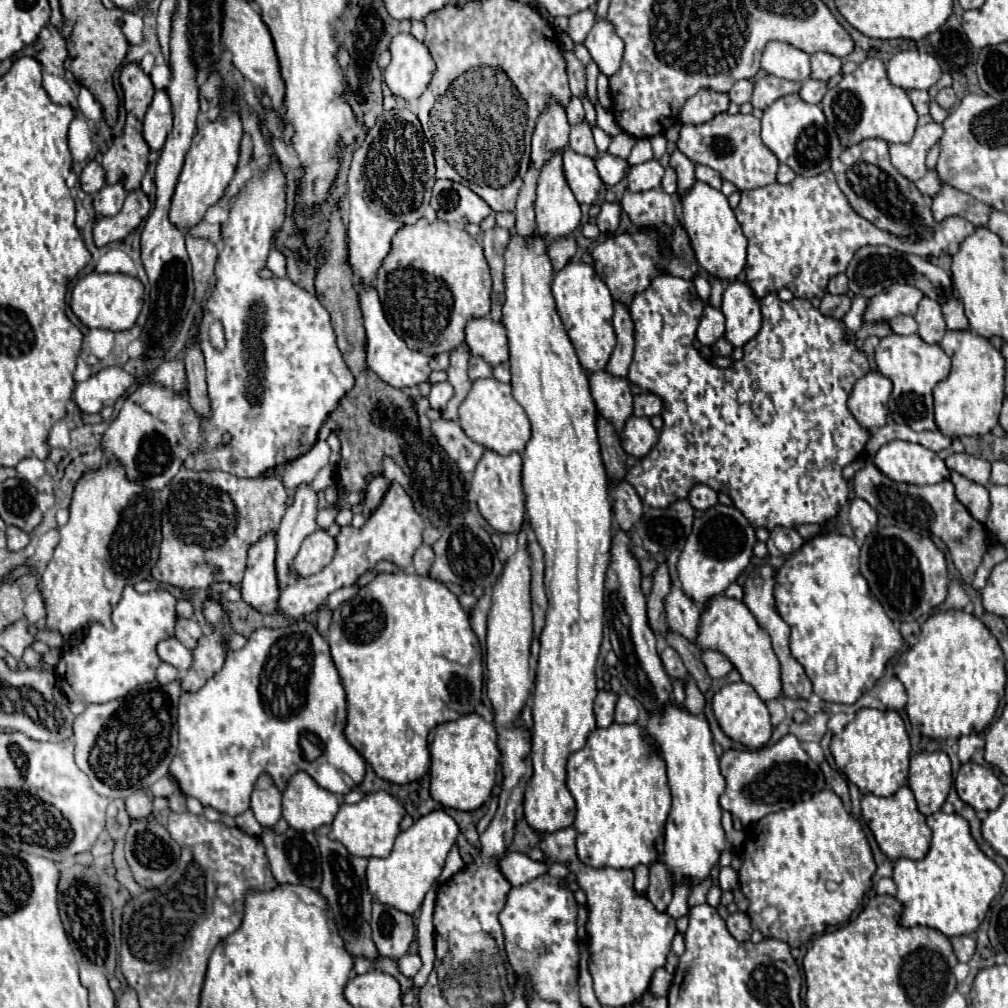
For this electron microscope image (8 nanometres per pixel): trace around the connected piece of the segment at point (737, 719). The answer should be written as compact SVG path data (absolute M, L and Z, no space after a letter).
M734 682L734 684L724 684L716 690L716 694L712 696L712 710L716 714L716 720L722 728L722 732L734 740L744 744L746 748L758 750L762 748L772 734L772 724L770 724L770 714L766 704L760 700L760 696L756 694L756 690L746 684L746 682Z

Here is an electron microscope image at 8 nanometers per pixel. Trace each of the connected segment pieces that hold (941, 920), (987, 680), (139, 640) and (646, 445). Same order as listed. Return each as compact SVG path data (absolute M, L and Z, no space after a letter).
M942 810L936 814L928 816L928 826L934 832L932 836L932 844L930 850L926 854L924 860L898 860L894 864L894 882L898 886L896 898L904 904L904 912L902 912L902 926L930 926L940 930L944 936L952 938L952 936L962 936L962 934L972 934L976 932L976 928L980 926L980 922L984 920L990 902L994 900L996 894L1000 894L1002 890L1002 882L1004 882L1004 872L1000 870L1000 866L990 860L976 844L976 840L970 834L970 826L968 820L962 818L960 814L944 814Z
M946 610L932 614L920 632L920 640L908 652L900 656L896 662L896 676L906 688L908 704L906 714L912 726L920 728L926 738L960 738L968 734L980 734L994 718L996 708L1004 696L1006 686L1006 670L1004 670L1004 652L998 640L990 634L990 630L974 616L964 610Z
M126 586L120 602L112 610L112 628L92 622L84 640L62 654L56 666L56 686L70 702L80 700L90 704L116 700L136 686L152 682L162 662L156 654L156 644L174 636L176 620L176 598L170 592L152 590L148 594L138 594L134 586Z
M630 416L624 422L624 428L620 430L620 438L622 438L622 448L630 456L642 458L652 450L654 442L658 442L658 432L650 424L650 418Z

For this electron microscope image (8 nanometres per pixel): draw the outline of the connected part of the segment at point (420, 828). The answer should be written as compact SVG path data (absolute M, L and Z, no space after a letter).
M434 810L416 820L408 830L400 832L388 858L370 858L368 862L366 884L372 900L378 904L388 904L406 914L414 914L420 908L430 886L440 876L458 832L460 830L456 822L444 810Z

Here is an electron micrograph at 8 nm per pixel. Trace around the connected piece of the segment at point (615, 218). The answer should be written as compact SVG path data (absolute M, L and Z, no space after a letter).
M604 202L600 214L596 216L596 224L600 232L614 232L614 226L620 226L620 216L622 216L622 206L618 202Z

